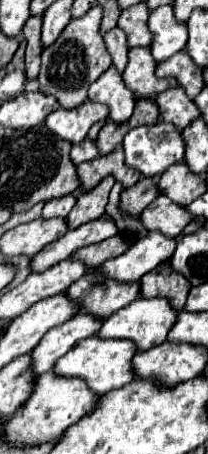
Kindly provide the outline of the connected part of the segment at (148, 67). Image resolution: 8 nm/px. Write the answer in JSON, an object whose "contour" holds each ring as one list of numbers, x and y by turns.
{"contour":[[132,48,128,54,128,64,124,70,126,86,136,94,136,98,154,98,160,92,176,86,174,78,156,78,154,56,150,56,150,48]]}

